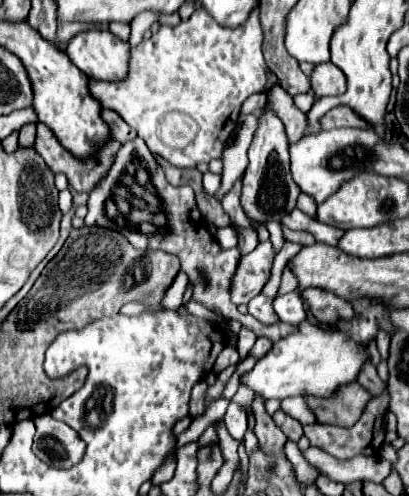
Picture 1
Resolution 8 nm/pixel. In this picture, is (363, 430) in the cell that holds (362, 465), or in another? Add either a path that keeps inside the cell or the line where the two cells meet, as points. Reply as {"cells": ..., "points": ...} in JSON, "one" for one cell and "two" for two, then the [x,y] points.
{"cells":"two","points":[[310,445],[320,448],[327,452],[327,454],[337,458],[337,460],[342,461],[350,460],[360,455],[378,455]]}

